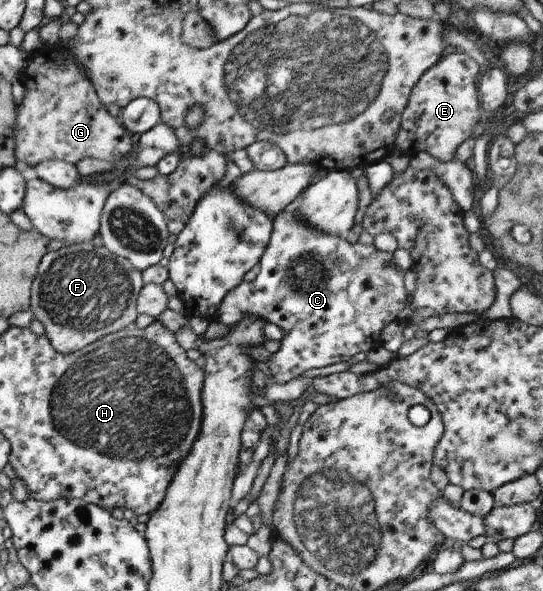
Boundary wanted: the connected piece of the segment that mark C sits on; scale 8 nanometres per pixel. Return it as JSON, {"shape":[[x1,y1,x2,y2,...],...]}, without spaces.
{"shape":[[283,211,272,219,272,231,270,232,270,239,267,246,263,251,263,254,259,257,259,272,253,281,250,283,241,282,228,290,226,296,223,296,219,306,216,308,214,318,215,321,219,321,221,324,233,326,240,318,245,315,261,316,263,320,276,324,285,332,283,338,280,340,280,348,277,352,270,354,265,361,267,368,271,372,271,377,277,384,285,384,294,378,297,378,305,370,309,368,323,368,323,366,329,366,329,364,335,364,336,362,347,362,351,356,357,354,357,352,367,352,381,346,380,334,381,329,389,324,391,321,398,320,397,314,401,312,401,309,409,303,409,294,403,288,403,274,405,272,397,269,389,260,391,260,391,253,385,253,376,250,373,245,363,245,358,242,350,244,346,242,344,238,328,235,324,232,319,232,314,228,308,227,302,221,294,215,294,212]]}

